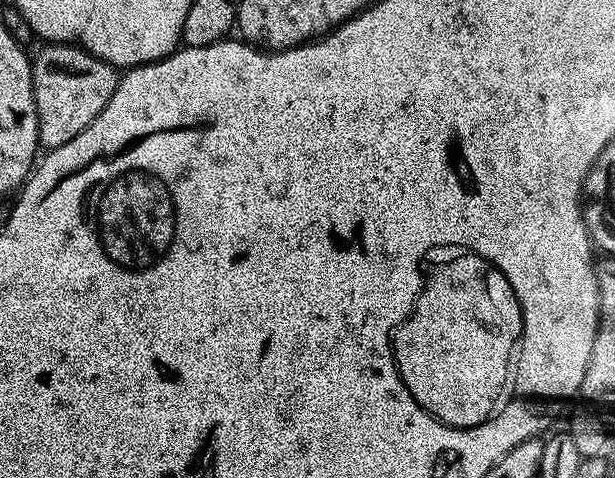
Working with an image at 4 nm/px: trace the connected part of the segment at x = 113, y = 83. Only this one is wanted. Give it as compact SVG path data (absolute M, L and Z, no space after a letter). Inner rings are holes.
M55 42L43 47L38 55L33 55L30 71L38 117L38 141L51 151L80 136L80 132L104 112L108 100L112 100L116 92L120 74L115 67L92 56L81 46Z

